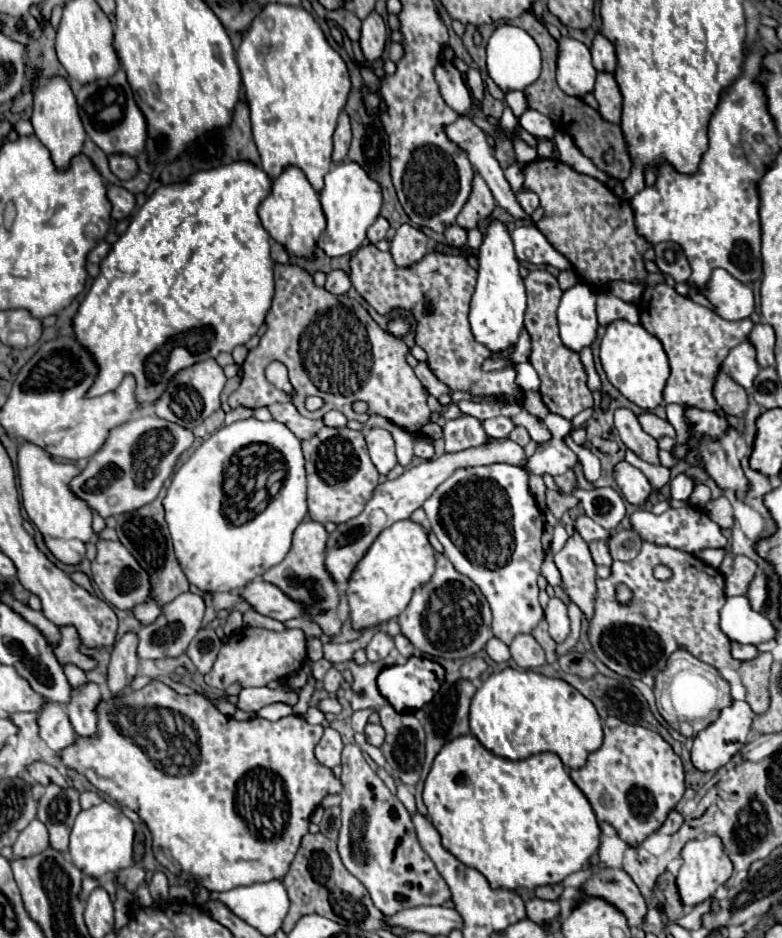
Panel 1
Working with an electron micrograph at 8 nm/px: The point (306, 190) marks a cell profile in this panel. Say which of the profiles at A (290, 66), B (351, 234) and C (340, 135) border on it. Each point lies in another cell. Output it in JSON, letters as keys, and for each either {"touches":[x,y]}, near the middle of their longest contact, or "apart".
{"A":{"touches":[303,174]},"B":{"touches":[325,218]},"C":"apart"}

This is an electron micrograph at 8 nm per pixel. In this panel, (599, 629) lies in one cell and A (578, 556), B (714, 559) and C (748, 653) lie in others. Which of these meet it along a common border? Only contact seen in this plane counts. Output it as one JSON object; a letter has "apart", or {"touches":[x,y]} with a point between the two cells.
{"A":{"touches":[594,600]},"B":{"touches":[705,563]},"C":{"touches":[731,653]}}

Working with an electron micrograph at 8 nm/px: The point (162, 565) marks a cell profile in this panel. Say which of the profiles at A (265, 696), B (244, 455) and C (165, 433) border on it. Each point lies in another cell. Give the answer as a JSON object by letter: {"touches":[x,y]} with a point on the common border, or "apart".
{"A":"apart","B":{"touches":[171,538]},"C":{"touches":[141,506]}}

